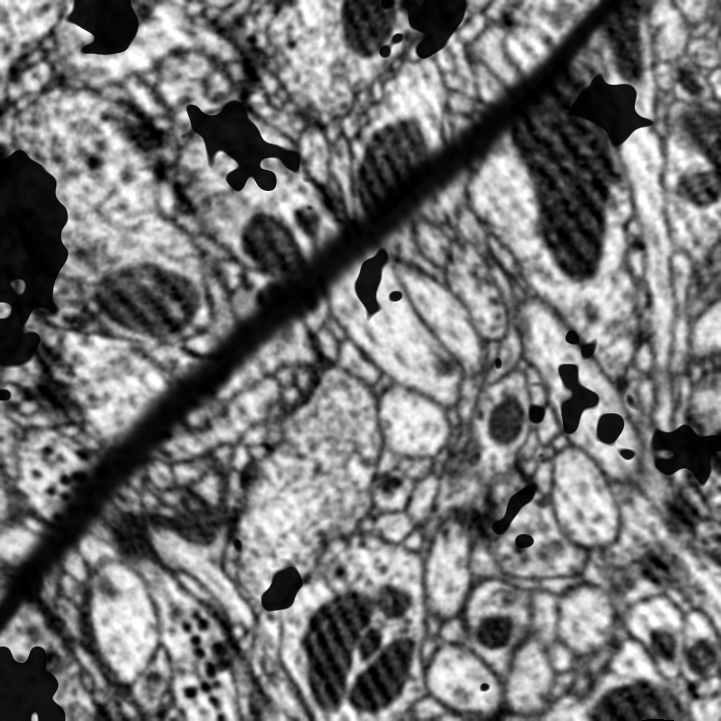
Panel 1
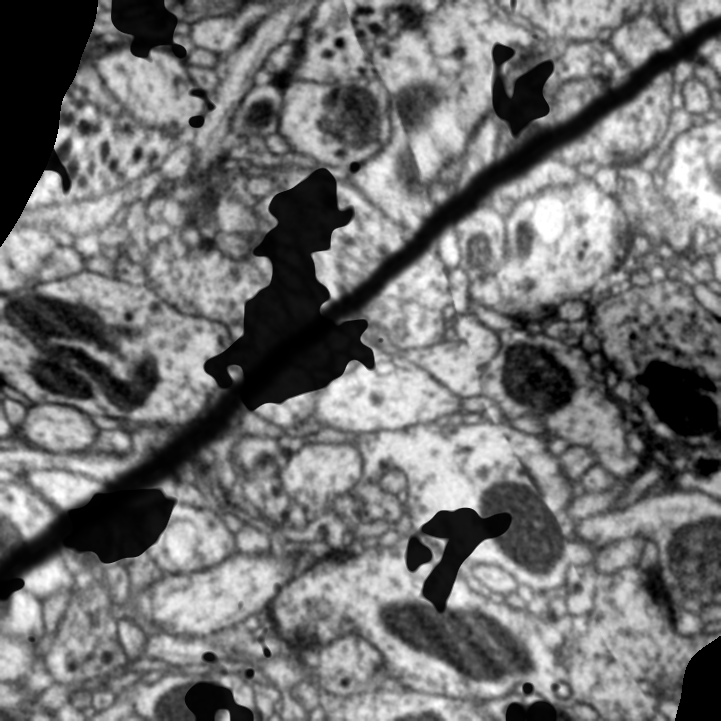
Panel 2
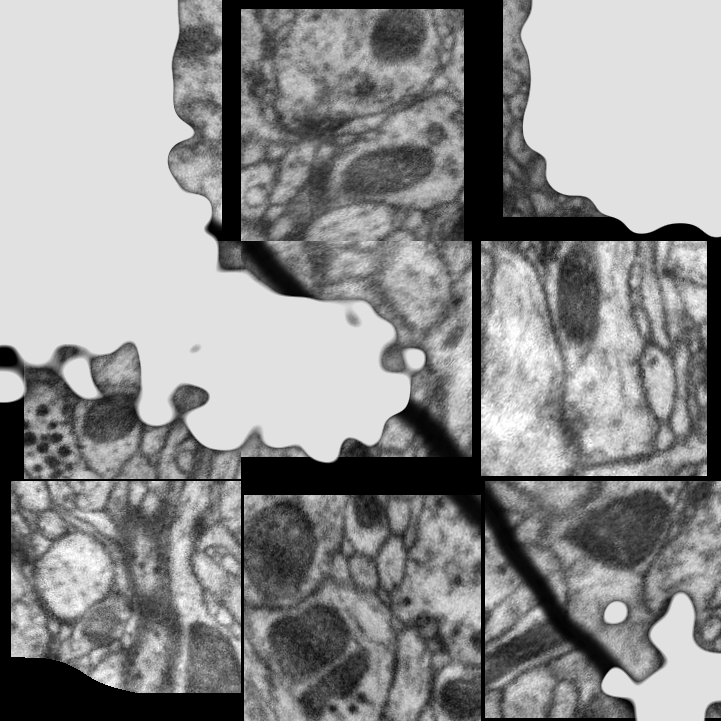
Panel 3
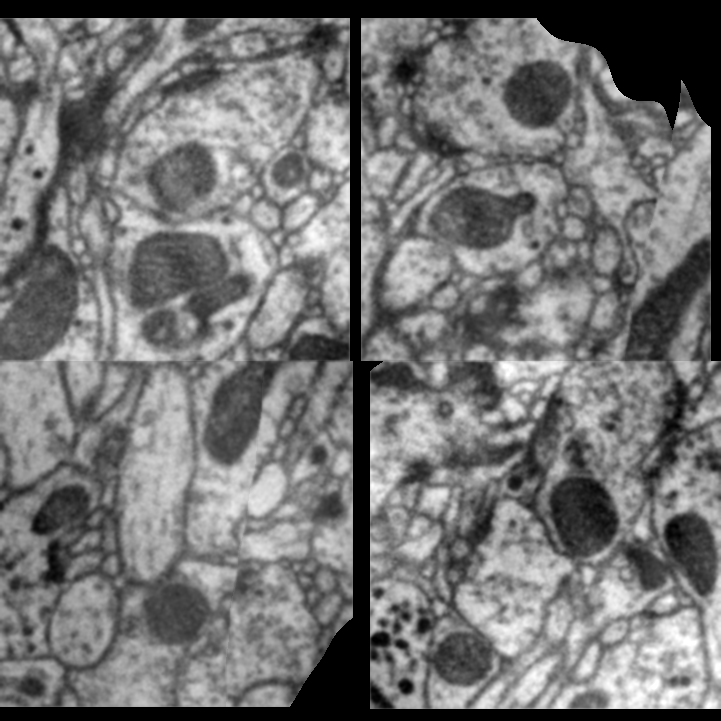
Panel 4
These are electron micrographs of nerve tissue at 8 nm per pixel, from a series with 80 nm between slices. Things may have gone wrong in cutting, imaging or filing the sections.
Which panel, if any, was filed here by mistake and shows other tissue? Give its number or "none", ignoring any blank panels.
none

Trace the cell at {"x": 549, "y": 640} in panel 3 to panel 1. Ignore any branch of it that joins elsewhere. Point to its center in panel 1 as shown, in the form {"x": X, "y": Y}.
{"x": 496, "y": 615}

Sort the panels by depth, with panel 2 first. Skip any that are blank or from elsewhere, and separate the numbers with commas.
2, 1, 4, 3

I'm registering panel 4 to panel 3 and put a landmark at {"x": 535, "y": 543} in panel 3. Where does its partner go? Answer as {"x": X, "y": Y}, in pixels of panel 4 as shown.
{"x": 107, "y": 583}

